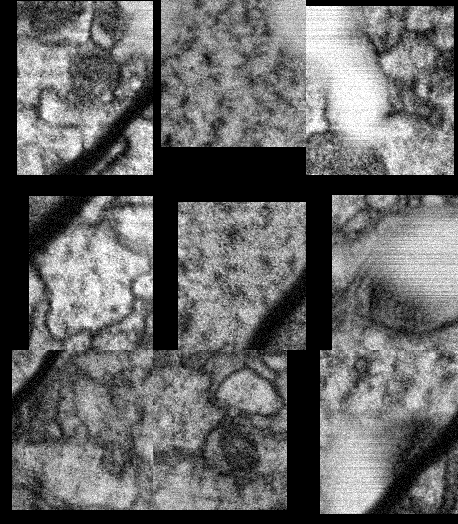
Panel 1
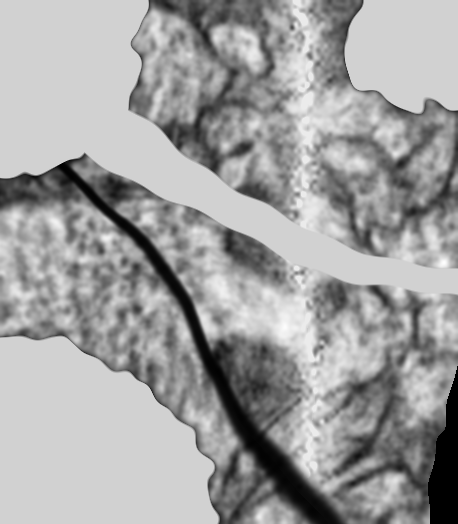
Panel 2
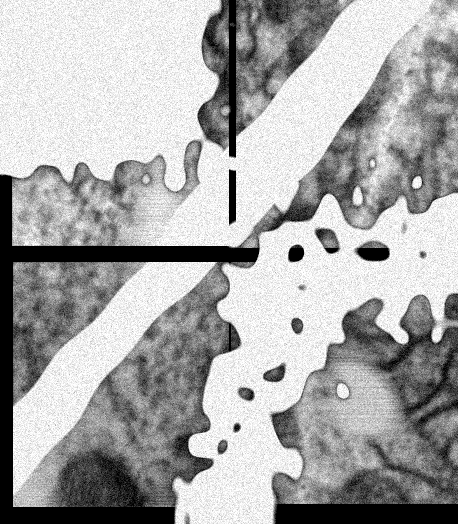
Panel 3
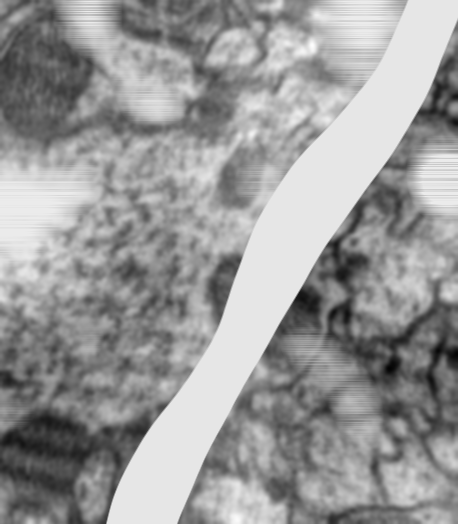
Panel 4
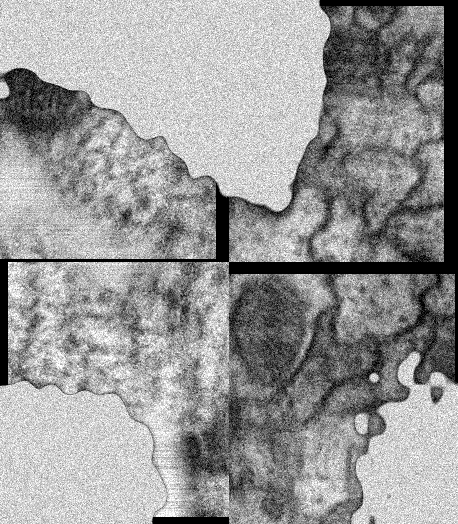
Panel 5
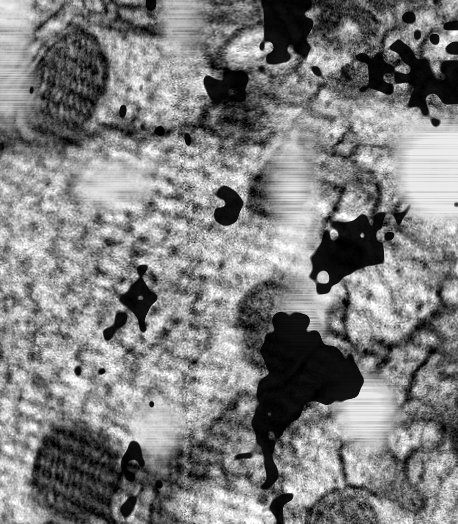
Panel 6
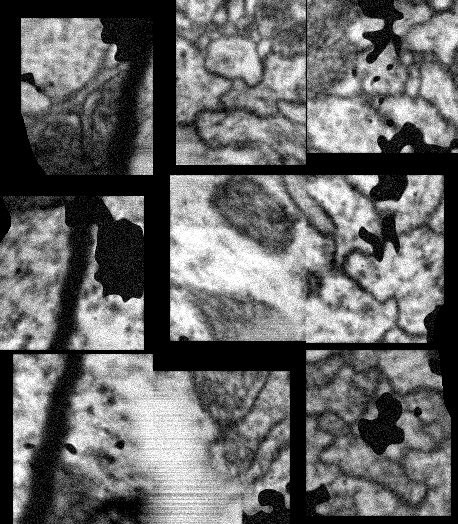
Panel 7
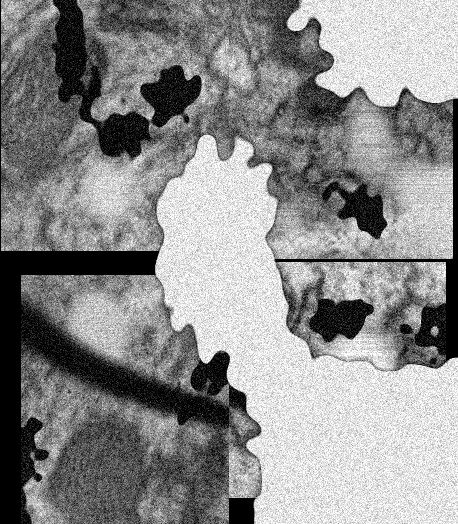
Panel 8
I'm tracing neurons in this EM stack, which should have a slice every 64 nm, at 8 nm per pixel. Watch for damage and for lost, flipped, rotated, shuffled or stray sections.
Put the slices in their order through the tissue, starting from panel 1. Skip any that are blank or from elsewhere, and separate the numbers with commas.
1, 5, 4, 6, 8, 3, 2, 7

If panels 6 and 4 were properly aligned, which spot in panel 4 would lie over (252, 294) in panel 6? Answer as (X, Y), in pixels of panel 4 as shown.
(217, 273)

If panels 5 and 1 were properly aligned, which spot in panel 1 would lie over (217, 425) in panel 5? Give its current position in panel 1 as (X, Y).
(43, 398)

